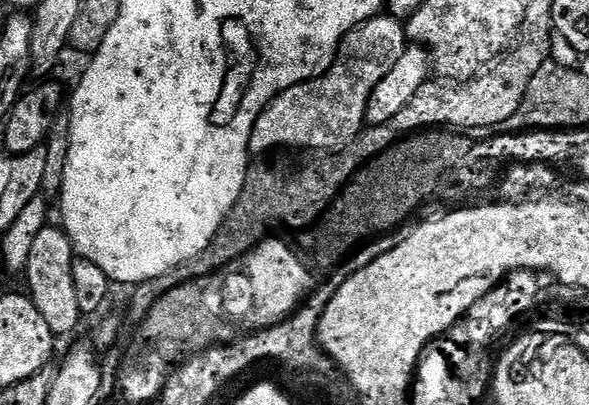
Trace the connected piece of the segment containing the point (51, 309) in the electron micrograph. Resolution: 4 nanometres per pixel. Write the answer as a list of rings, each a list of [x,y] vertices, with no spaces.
[[[50,223],[40,231],[40,235],[36,235],[32,251],[28,251],[28,263],[24,270],[27,285],[25,288],[28,290],[30,302],[34,304],[36,311],[40,311],[44,323],[48,323],[48,327],[58,339],[76,332],[78,324],[84,321],[72,284],[72,263],[75,256],[74,245],[68,239],[65,229]]]

